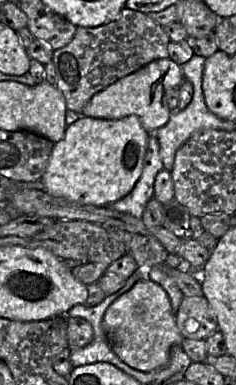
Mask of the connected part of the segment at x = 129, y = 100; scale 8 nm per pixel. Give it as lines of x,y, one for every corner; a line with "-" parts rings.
169,58
154,60
97,92
84,106
81,114
107,120
135,115
150,135
169,121
171,110
167,107
165,93
173,88
179,88
184,79
181,66
177,63

